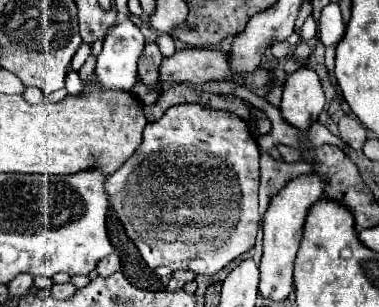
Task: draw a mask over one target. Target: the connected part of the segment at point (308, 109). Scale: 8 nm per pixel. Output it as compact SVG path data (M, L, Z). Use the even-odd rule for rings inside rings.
M301 67L287 77L279 111L291 127L303 133L309 131L323 107L325 95L321 89L321 81L313 69Z

